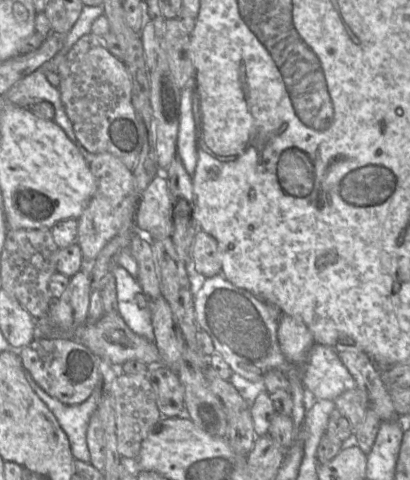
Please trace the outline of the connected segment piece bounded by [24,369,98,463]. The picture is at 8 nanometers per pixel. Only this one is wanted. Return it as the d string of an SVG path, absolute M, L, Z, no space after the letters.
M25 369L24 373L31 388L54 414L66 433L73 457L85 463L90 463L91 456L86 441L86 432L90 417L98 408L97 392L93 391L90 397L82 403L63 404L45 392Z

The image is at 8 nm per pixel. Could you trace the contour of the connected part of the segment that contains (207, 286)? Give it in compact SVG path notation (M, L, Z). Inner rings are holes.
M222 274L204 278L194 294L196 321L210 336L215 351L239 374L252 384L262 381L270 370L287 374L291 365L283 355L277 337L278 320L269 312L267 301L233 285Z

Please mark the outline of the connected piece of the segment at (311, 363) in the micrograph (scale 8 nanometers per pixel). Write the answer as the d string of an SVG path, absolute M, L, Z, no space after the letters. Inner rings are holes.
M315 343L301 371L302 383L316 400L335 400L344 391L355 387L355 381L336 351Z

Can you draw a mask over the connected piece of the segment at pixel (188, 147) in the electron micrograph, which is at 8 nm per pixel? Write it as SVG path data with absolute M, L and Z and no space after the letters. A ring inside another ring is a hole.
M193 79L182 89L177 153L192 178L197 163L196 124L192 112Z

